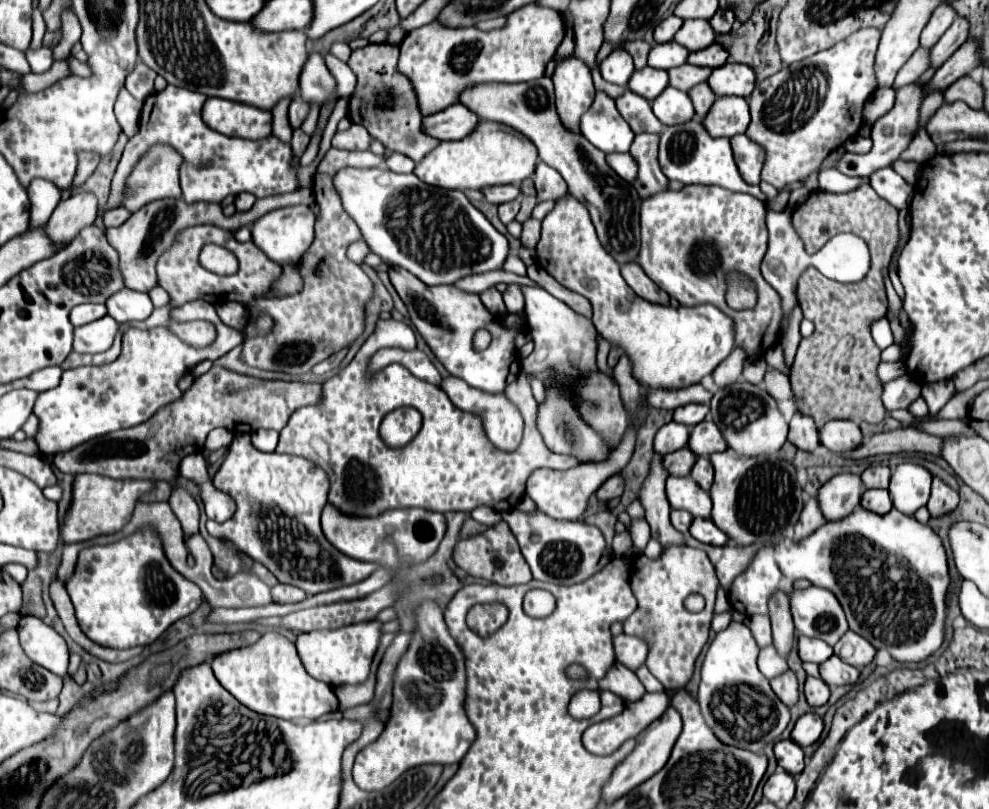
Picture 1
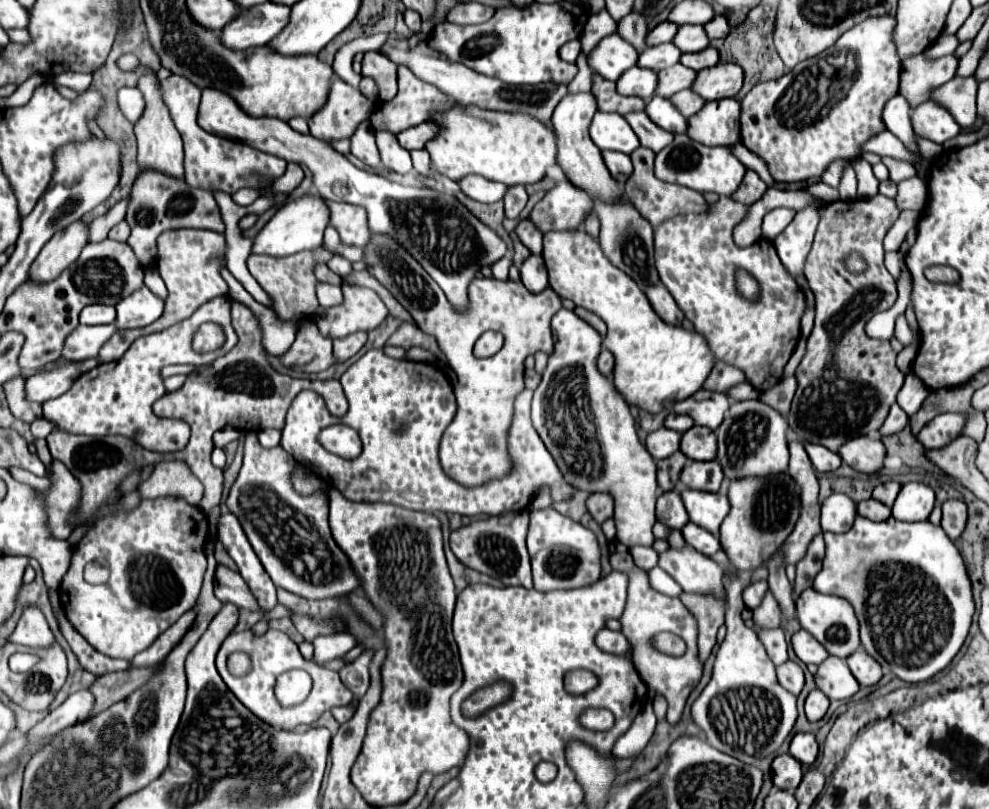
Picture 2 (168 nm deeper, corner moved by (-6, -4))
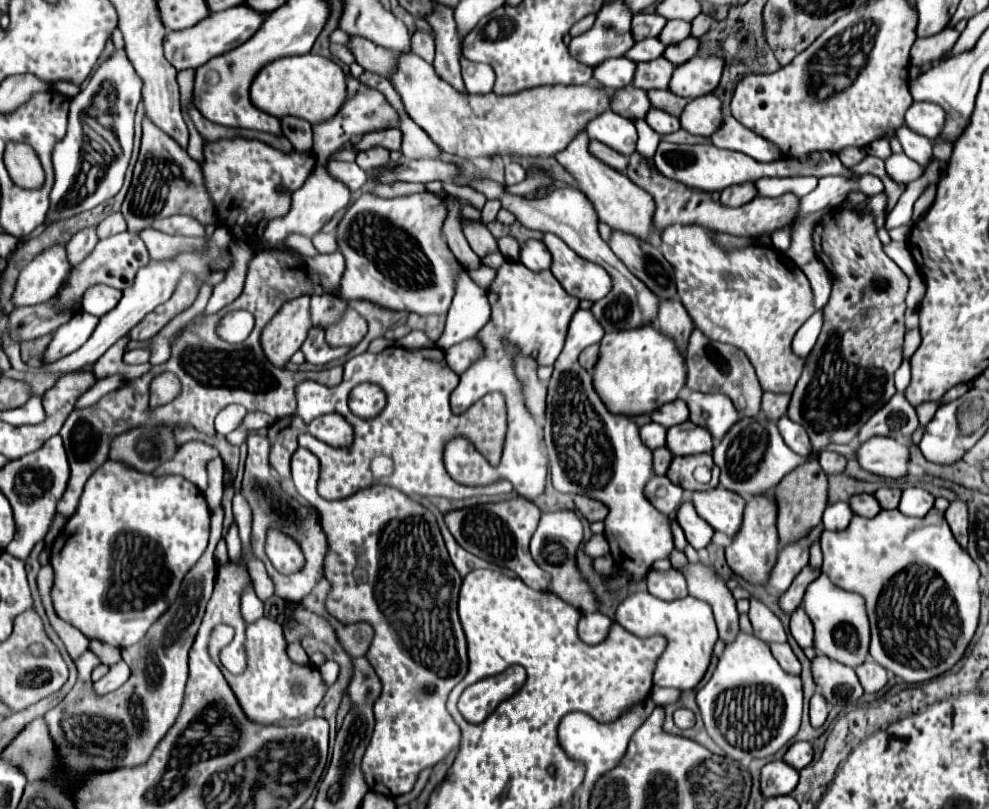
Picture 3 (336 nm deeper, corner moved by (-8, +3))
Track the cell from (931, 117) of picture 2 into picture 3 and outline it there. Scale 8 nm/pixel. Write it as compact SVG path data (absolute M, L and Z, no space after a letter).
M915 101L909 107L909 113L905 113L905 125L911 131L915 131L931 141L941 133L943 123L945 123L945 113L935 103L917 103Z

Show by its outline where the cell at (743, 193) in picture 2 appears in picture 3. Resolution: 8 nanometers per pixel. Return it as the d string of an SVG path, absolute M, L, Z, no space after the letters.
M745 183L745 185L733 185L723 189L721 193L721 205L725 207L741 207L747 201L751 201L755 197L755 185L753 183Z

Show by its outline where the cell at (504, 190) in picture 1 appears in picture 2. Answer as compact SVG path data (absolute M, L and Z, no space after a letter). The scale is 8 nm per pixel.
M467 176L459 184L461 184L461 190L469 198L473 198L477 202L485 202L485 204L493 204L493 202L503 200L505 192L507 192L507 186L503 186L499 182L479 178L479 176Z

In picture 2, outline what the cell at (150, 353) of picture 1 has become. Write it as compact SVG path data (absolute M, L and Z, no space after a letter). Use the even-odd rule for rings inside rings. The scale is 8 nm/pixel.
M229 296L213 298L207 304L203 304L187 320L163 332L137 338L121 360L99 364L97 368L81 374L63 396L47 400L43 404L43 418L49 420L55 426L55 430L63 430L71 434L85 434L85 436L121 434L153 452L165 454L165 452L181 450L189 440L189 426L181 420L157 418L153 414L153 404L167 394L161 368L169 364L179 364L179 362L215 362L217 358L225 356L225 352L231 352L231 348L235 348L237 344L237 336L231 326L229 304L231 304ZM203 322L215 322L223 326L227 340L221 350L211 354L193 352L191 338L193 338L193 332Z

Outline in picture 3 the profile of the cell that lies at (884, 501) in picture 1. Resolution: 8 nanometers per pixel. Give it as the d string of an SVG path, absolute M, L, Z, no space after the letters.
M867 493L853 495L851 501L849 501L849 505L851 505L851 511L855 515L861 515L861 517L875 517L881 511L877 499L873 495L867 495Z

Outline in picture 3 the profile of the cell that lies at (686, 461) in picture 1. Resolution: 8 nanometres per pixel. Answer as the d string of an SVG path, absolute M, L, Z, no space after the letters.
M667 447L655 449L655 451L653 451L653 473L655 473L655 475L665 475L671 459L673 459L673 455L669 453Z

